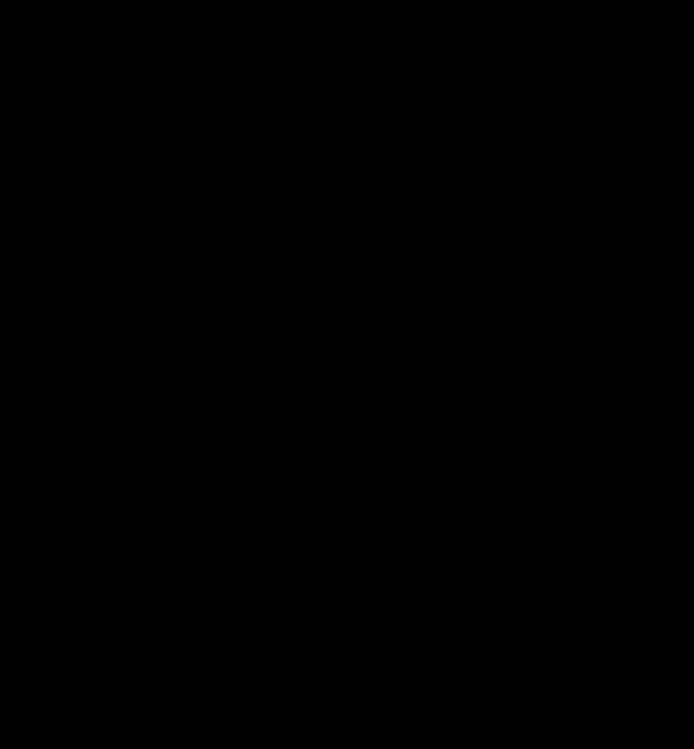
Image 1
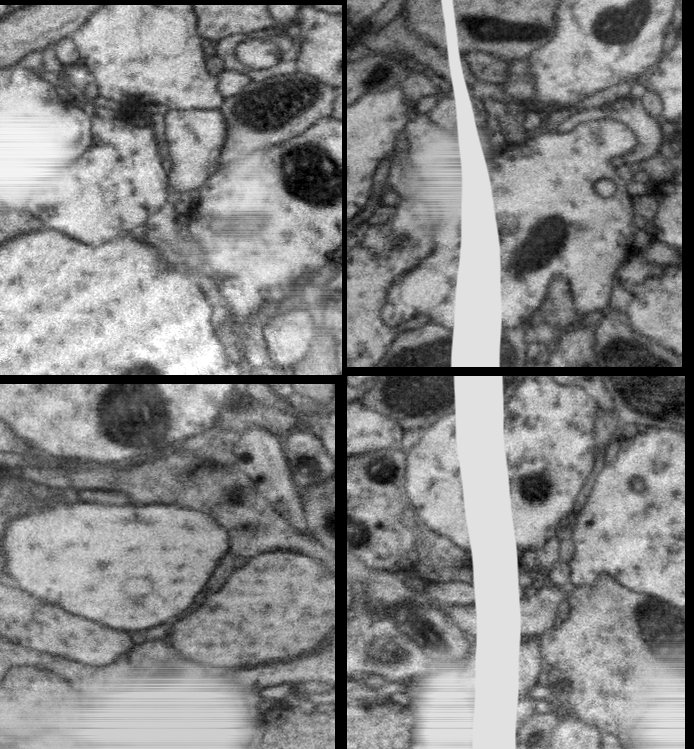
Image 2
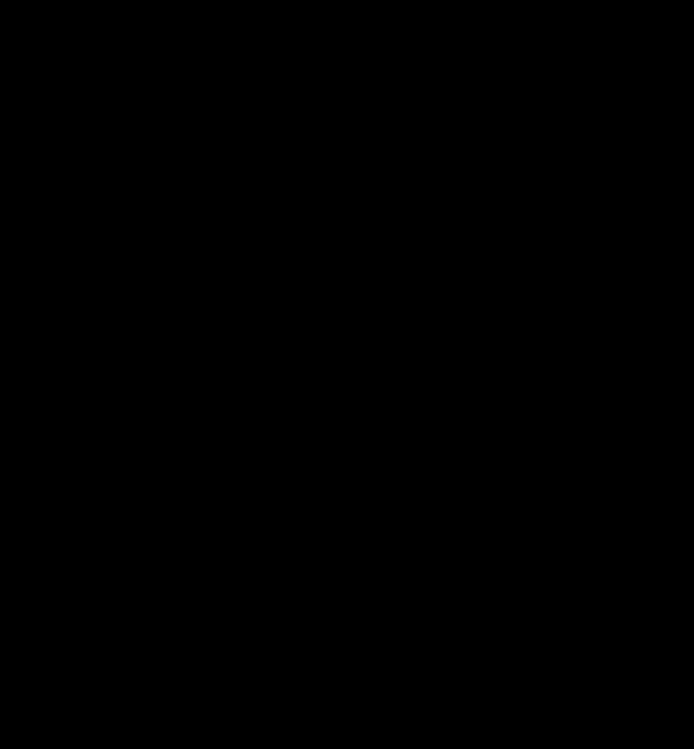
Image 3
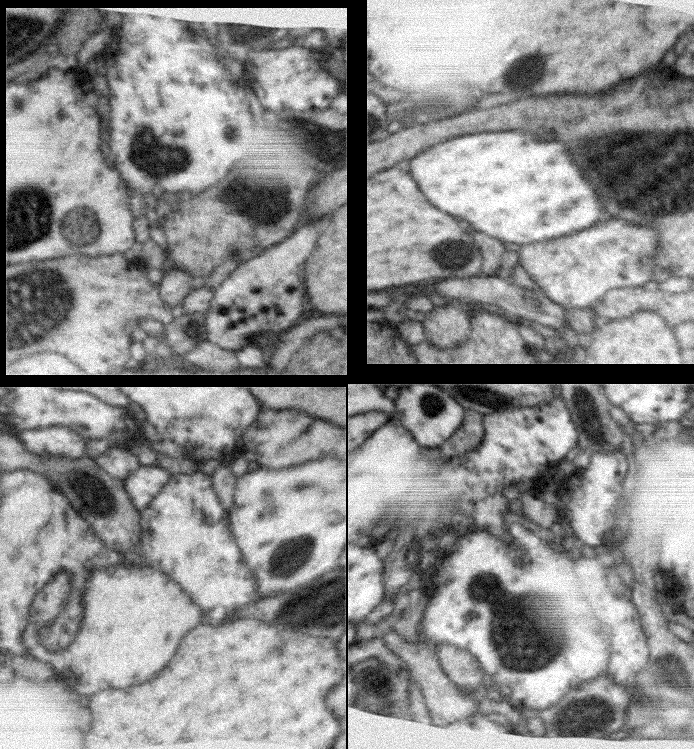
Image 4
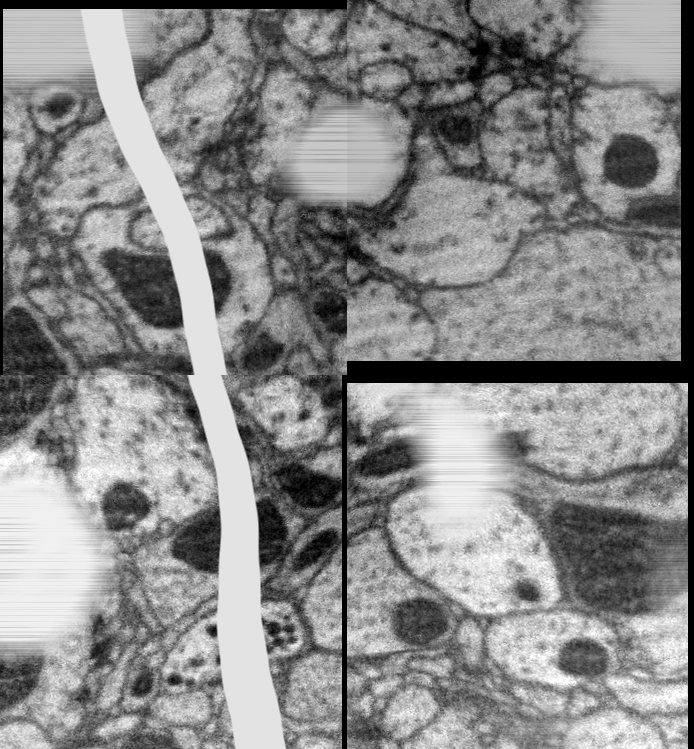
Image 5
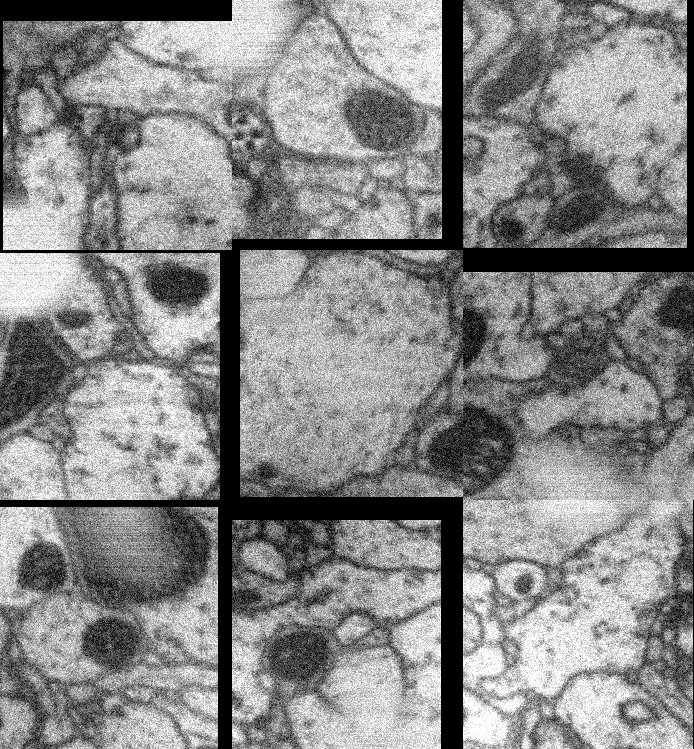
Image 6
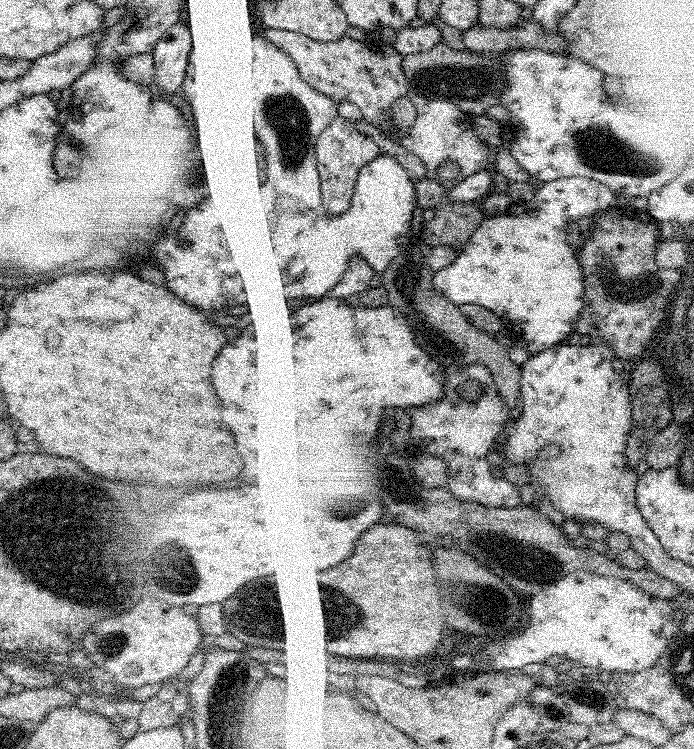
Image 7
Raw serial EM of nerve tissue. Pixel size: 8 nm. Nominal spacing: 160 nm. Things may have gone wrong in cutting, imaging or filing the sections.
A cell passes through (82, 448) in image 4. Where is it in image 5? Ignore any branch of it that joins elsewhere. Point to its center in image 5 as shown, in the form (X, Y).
(385, 81)

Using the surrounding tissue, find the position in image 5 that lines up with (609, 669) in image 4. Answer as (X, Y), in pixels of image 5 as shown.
(276, 314)

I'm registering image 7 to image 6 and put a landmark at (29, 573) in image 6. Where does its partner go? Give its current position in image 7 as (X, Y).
(178, 578)

